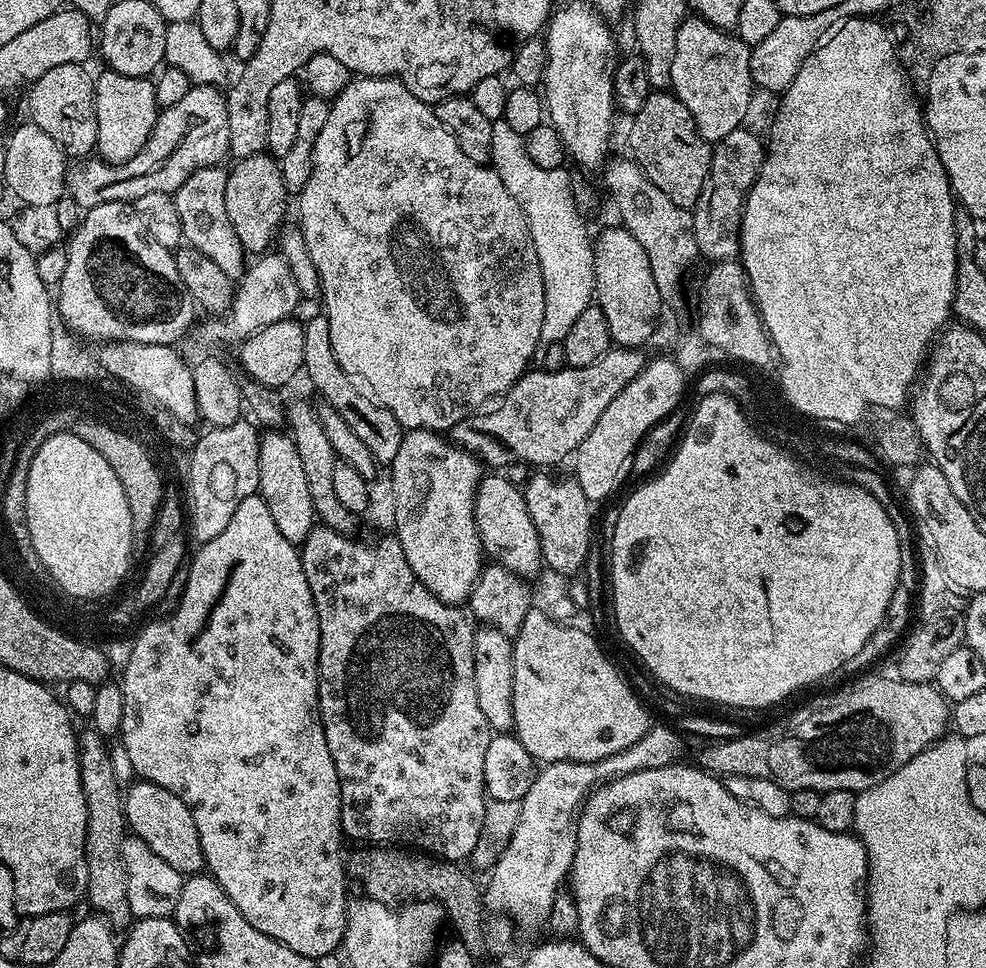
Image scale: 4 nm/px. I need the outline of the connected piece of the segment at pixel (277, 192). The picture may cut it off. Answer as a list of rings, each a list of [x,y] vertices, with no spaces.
[[[261,154],[246,160],[236,160],[233,165],[228,172],[226,182],[226,214],[230,217],[234,234],[238,234],[238,242],[242,242],[245,253],[267,253],[271,249],[268,247],[271,244],[273,247],[285,223],[284,211],[287,210],[290,200],[277,157]]]

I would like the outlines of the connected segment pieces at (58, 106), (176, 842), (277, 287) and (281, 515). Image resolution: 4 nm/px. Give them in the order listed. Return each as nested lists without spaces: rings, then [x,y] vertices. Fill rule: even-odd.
[[[67,64],[66,66],[54,66],[54,70],[46,70],[42,78],[35,80],[30,86],[32,92],[28,96],[28,108],[32,111],[31,123],[37,124],[58,146],[64,151],[65,157],[84,158],[96,147],[98,138],[98,122],[96,121],[96,89],[94,87],[93,73],[87,72],[84,64]]]
[[[137,779],[132,789],[127,789],[124,798],[124,819],[131,835],[142,838],[158,858],[170,862],[174,870],[182,874],[200,874],[205,871],[202,842],[198,838],[198,826],[194,826],[194,814],[170,790],[162,790],[149,780]]]
[[[264,254],[257,260],[260,261],[253,268],[251,265],[235,285],[232,307],[228,309],[223,319],[213,319],[211,321],[213,324],[205,330],[204,340],[206,343],[220,344],[223,340],[243,341],[274,322],[289,319],[295,313],[292,311],[302,303],[294,274],[284,256]]]
[[[268,430],[259,437],[260,457],[258,458],[258,474],[260,475],[260,486],[258,495],[266,502],[270,515],[274,517],[274,522],[278,526],[278,531],[282,533],[282,538],[286,542],[302,546],[306,538],[311,534],[312,529],[317,527],[318,521],[314,504],[311,502],[309,483],[306,482],[305,469],[298,456],[298,448],[291,435],[284,430]]]

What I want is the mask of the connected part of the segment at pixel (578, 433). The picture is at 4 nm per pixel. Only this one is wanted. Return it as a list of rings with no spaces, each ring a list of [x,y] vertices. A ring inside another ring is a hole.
[[[609,348],[598,362],[581,368],[564,367],[557,372],[525,371],[513,388],[499,397],[493,412],[467,416],[450,429],[450,439],[479,458],[485,465],[508,464],[512,459],[524,464],[556,464],[573,455],[580,443],[602,418],[602,410],[638,378],[646,363],[638,348]]]

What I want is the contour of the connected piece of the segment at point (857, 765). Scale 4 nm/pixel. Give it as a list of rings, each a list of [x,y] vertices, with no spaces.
[[[861,675],[859,678],[856,678],[861,678],[861,680],[856,680],[853,682],[853,684],[846,685],[845,688],[841,690],[841,692],[834,693],[833,696],[829,698],[828,704],[822,705],[821,708],[812,708],[809,710],[809,712],[800,712],[797,714],[797,716],[790,717],[789,720],[785,722],[785,724],[776,724],[773,726],[773,728],[766,729],[765,732],[756,733],[749,731],[745,735],[742,735],[740,737],[734,737],[732,740],[722,740],[719,742],[709,743],[707,745],[709,746],[709,748],[704,748],[700,752],[700,760],[698,760],[699,767],[703,768],[705,772],[711,772],[712,775],[717,778],[723,778],[726,776],[749,776],[750,778],[758,778],[759,776],[769,776],[771,780],[773,780],[774,782],[778,782],[783,788],[789,789],[792,792],[797,792],[798,790],[814,790],[815,792],[822,793],[829,792],[830,790],[850,790],[851,792],[859,794],[866,791],[870,786],[878,786],[878,782],[882,782],[886,778],[890,778],[890,774],[894,774],[894,770],[898,770],[902,766],[906,766],[906,762],[910,762],[910,758],[914,758],[918,754],[922,754],[922,750],[926,750],[932,744],[935,744],[937,740],[941,739],[941,737],[943,737],[945,733],[947,733],[944,731],[949,731],[950,702],[948,701],[948,699],[945,698],[944,695],[941,694],[940,689],[936,687],[935,683],[932,682],[926,684],[911,684],[910,682],[906,682],[905,680],[899,678],[893,678],[893,680],[891,680],[891,678],[888,676],[863,676],[864,675]]]

